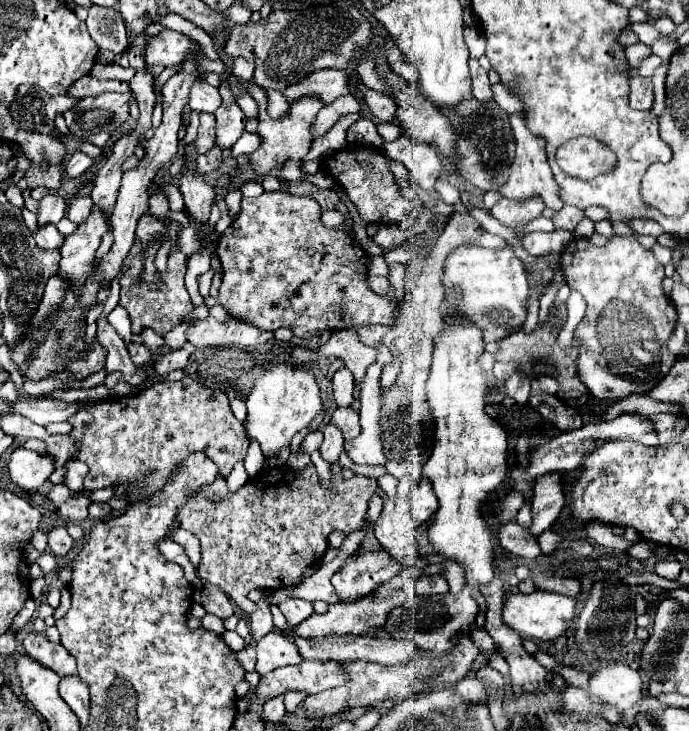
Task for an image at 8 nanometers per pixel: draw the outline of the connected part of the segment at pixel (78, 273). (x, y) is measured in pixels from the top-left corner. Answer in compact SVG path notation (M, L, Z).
M91 208L89 218L77 226L77 230L65 236L61 248L61 262L59 274L73 286L81 288L87 274L91 272L91 264L95 260L95 252L101 244L101 236L109 230L109 222L99 212L99 208Z

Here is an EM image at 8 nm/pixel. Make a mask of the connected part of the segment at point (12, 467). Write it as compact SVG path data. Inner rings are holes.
M17 446L9 460L9 474L11 480L21 488L23 492L35 492L39 490L55 470L55 458L45 452L43 456L39 452L27 450L23 446Z

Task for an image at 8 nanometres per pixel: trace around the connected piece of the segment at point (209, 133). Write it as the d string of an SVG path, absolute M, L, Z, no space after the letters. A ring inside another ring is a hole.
M201 112L201 124L199 124L199 136L195 140L197 154L205 154L215 146L215 116L209 112Z

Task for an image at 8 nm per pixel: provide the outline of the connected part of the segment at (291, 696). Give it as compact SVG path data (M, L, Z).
M287 692L285 694L285 708L287 708L287 712L289 714L293 714L297 708L299 708L299 704L305 700L305 692Z

